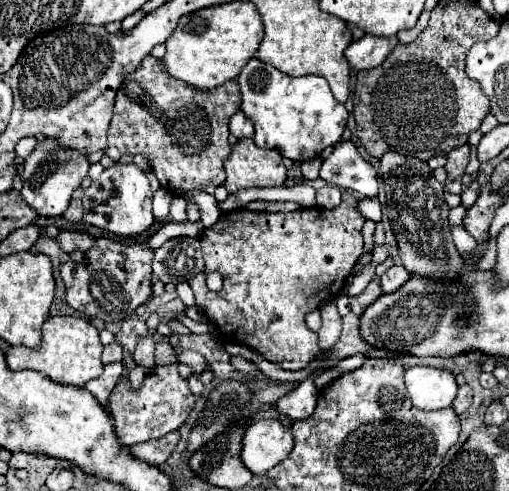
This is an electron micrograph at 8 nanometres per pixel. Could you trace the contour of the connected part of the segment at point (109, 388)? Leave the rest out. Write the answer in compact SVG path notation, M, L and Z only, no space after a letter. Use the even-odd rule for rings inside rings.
M115 362L115 364L107 364L103 374L99 378L93 378L85 384L85 388L99 400L99 404L105 404L109 400L109 394L113 392L113 388L117 386L119 382L119 376L121 376L121 370L123 370L123 364L121 362Z

